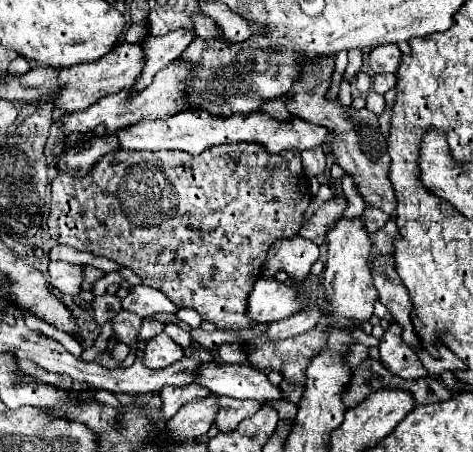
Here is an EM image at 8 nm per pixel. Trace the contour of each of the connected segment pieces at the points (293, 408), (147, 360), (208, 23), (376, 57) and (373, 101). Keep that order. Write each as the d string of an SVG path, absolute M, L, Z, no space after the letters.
M285 399L279 401L279 403L269 403L269 405L273 405L279 411L279 419L283 419L283 421L293 421L295 415L297 415L297 405L293 405Z
M159 333L155 339L151 339L143 353L143 363L149 369L163 369L183 357L183 349L173 341L167 339L165 333Z
M195 15L195 19L193 19L193 25L195 25L195 31L197 31L197 35L201 35L203 39L217 39L217 35L221 35L219 33L219 27L209 19L209 17L203 17L203 15Z
M387 43L371 49L369 67L373 73L395 73L399 67L399 59L401 59L399 47L395 43Z
M369 91L367 93L367 109L375 111L377 115L381 115L385 111L385 99L383 99L383 95L379 95L375 91Z

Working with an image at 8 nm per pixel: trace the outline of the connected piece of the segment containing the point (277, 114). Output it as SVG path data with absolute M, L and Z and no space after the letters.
M281 99L267 101L267 113L273 115L275 119L289 119L291 117L291 115L287 115L287 111L283 111L283 101Z

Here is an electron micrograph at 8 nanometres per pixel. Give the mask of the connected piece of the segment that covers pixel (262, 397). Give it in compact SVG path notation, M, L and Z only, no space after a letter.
M213 363L211 367L203 367L203 375L199 375L197 383L219 397L225 395L235 399L255 399L261 405L283 399L283 391L277 385L271 385L263 371L245 363Z

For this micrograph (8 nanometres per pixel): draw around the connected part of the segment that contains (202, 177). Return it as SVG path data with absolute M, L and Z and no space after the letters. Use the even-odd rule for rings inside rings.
M233 143L233 145L219 145L203 151L201 155L189 155L183 151L115 151L105 155L89 175L81 179L73 179L69 175L57 173L57 177L51 183L51 209L47 217L49 233L51 237L61 243L69 245L77 251L89 251L93 255L107 257L121 267L129 267L135 271L145 285L159 289L161 293L167 295L177 307L191 307L195 309L203 319L211 321L217 329L245 329L253 327L251 319L247 319L247 291L251 291L251 283L259 279L259 267L263 265L263 259L267 255L267 249L277 241L277 239L287 239L299 233L301 229L301 219L303 213L307 211L311 201L307 179L301 167L301 157L299 151L281 151L279 155L267 153L259 145L249 145L249 143Z

